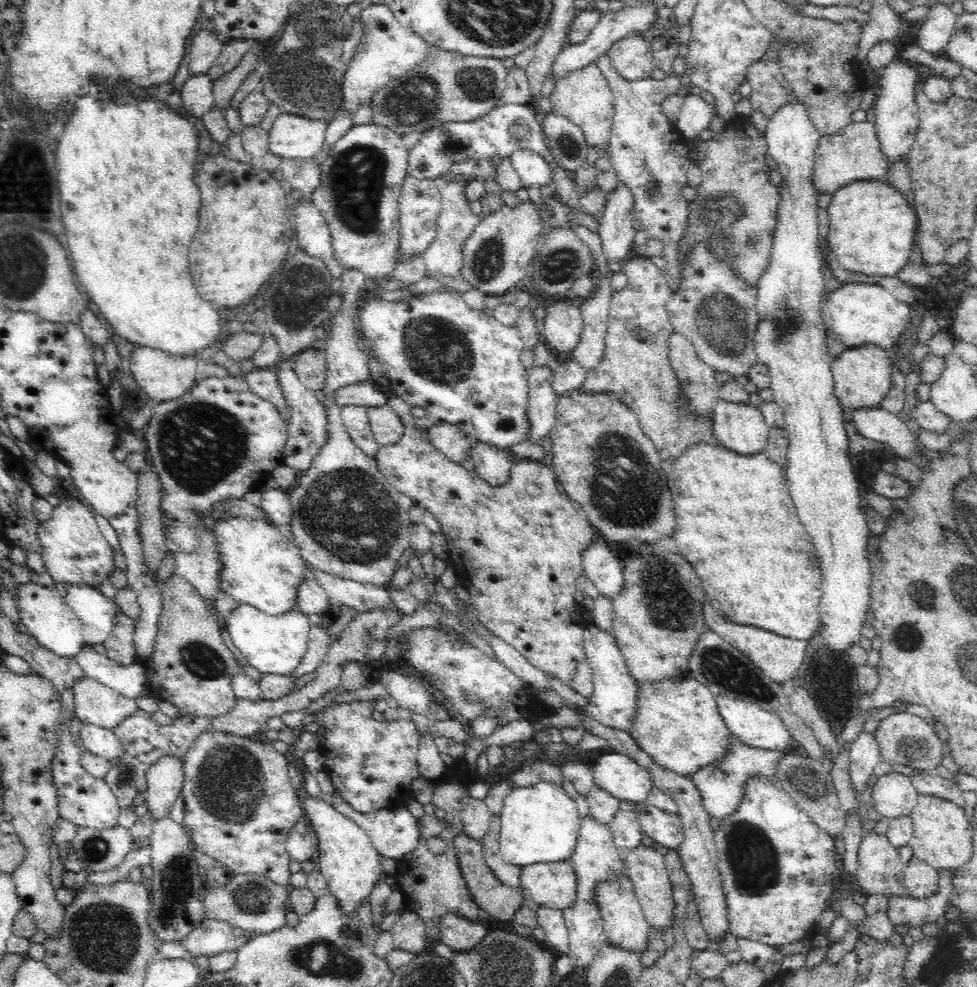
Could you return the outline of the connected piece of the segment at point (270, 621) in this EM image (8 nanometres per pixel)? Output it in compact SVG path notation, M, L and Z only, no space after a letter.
M239 605L225 618L227 631L236 648L240 650L247 662L261 675L288 676L298 668L307 651L311 624L299 610L281 617L270 617L252 606Z

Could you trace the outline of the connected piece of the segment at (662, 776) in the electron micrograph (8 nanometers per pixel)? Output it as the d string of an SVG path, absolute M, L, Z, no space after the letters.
M582 718L582 722L585 730L606 739L608 742L607 746L614 749L614 753L626 755L626 757L634 761L640 769L644 770L644 773L648 773L648 779L652 781L654 787L659 788L663 793L666 793L677 802L679 806L677 816L683 824L684 838L677 849L678 854L681 856L684 868L689 874L693 896L698 904L697 909L700 913L707 938L711 942L716 942L716 944L724 942L726 934L730 932L727 902L723 893L721 874L717 869L718 857L716 847L714 846L714 830L710 826L710 817L708 817L708 813L703 807L703 800L698 787L692 779L679 777L656 764L653 758L640 748L638 742L636 742L636 739L630 733L607 729L602 725L594 724L594 721L585 720L585 718Z

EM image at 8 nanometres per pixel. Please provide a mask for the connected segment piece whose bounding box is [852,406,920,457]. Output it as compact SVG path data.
M877 406L872 408L852 408L852 422L854 422L858 434L864 436L865 440L888 444L895 451L895 456L919 456L920 454L920 452L918 452L918 442L912 432L908 429L906 423L904 423L896 414L893 414L888 410L881 409Z

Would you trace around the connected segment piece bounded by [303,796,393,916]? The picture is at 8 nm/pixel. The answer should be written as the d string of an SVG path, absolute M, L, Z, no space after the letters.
M311 796L303 797L303 809L305 820L309 820L313 830L317 834L319 846L319 873L324 877L328 894L334 897L336 909L342 916L349 916L357 912L372 894L374 886L387 878L393 879L391 874L386 873L378 851L370 842L370 837L349 818L332 809L324 798L314 799Z

